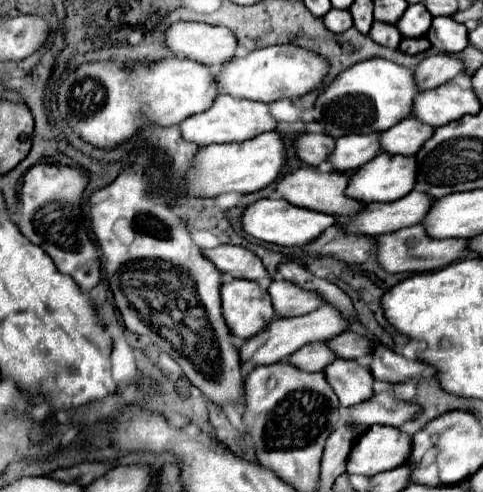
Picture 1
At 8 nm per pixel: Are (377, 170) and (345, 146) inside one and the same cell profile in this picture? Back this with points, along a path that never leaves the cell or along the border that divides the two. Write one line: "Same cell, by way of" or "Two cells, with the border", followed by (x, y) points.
Two cells, with the border (348, 175), (356, 169), (363, 167), (366, 163), (371, 162), (382, 151)

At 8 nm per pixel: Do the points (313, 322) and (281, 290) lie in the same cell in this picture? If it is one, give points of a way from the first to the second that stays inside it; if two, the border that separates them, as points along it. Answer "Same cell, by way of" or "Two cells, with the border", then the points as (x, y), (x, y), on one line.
Two cells, with the border (277, 318), (290, 318), (307, 315), (309, 312), (315, 311), (318, 307), (321, 307), (323, 304), (325, 304)

